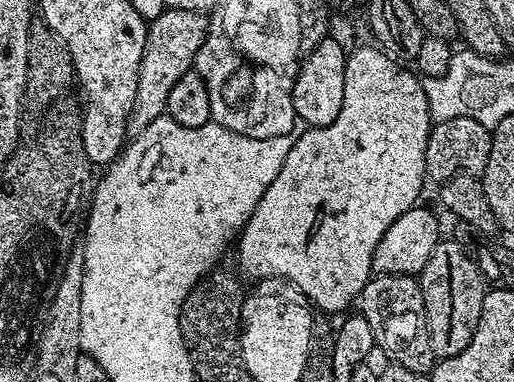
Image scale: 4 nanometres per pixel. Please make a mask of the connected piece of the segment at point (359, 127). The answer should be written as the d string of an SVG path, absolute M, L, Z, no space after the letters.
M356 47L352 51L346 54L346 63L345 67L345 95L344 95L344 103L341 105L341 111L337 119L333 120L331 126L321 126L319 128L308 128L303 134L298 134L295 137L295 142L293 143L293 147L289 151L289 155L285 155L285 163L281 163L281 171L277 175L277 179L273 179L273 183L269 183L269 187L265 191L265 195L261 195L261 203L257 203L257 207L253 211L253 215L246 221L242 227L241 232L237 237L237 245L239 241L239 265L244 269L245 272L248 273L251 277L284 277L287 281L292 281L293 284L296 285L297 288L300 289L301 292L304 293L305 296L308 297L310 304L314 306L316 309L324 309L327 313L339 313L342 314L344 311L342 309L352 308L353 302L358 298L359 292L361 292L367 282L371 280L373 276L373 266L375 263L375 252L377 251L377 243L381 243L381 239L385 235L385 231L389 231L389 227L393 222L402 215L405 211L409 211L418 201L415 201L419 197L419 192L423 189L423 181L425 182L425 178L427 177L427 163L425 161L425 151L427 150L427 140L429 139L429 135L431 134L431 126L433 124L432 119L430 117L429 111L429 103L426 101L425 91L423 90L423 82L420 80L418 76L410 69L411 73L407 69L402 69L400 62L396 60L396 58L388 55L384 50L378 47L372 47L372 49L362 49L362 47Z

